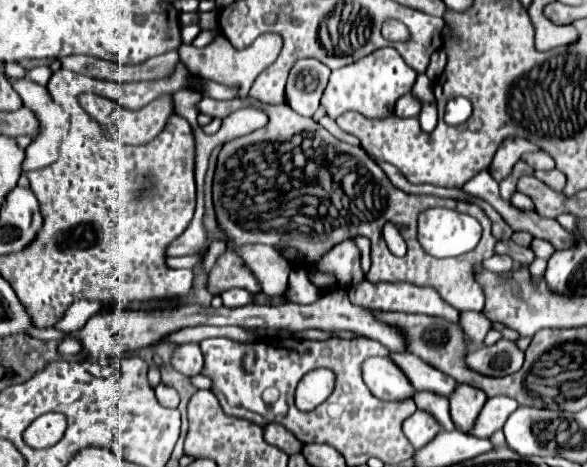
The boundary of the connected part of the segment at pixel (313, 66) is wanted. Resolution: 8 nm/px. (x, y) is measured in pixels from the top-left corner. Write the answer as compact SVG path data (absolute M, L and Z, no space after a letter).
M298 60L292 66L286 84L286 90L290 90L290 108L298 106L298 94L302 98L318 98L318 82L328 82L330 76L322 66L318 60Z

